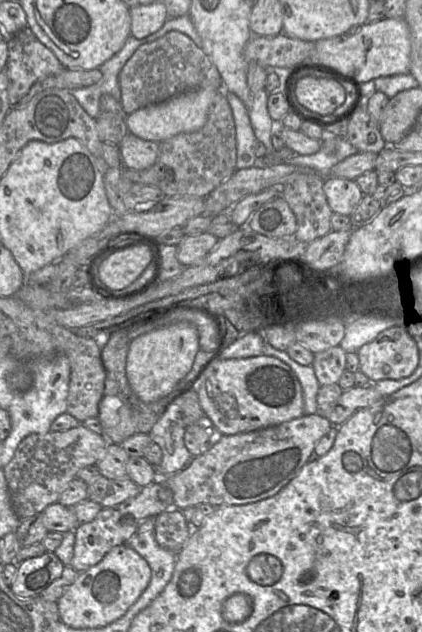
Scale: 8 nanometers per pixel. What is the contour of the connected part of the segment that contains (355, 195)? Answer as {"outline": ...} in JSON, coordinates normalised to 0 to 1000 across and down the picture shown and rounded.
{"outline":[[[773,280],[765,301],[789,337],[829,342],[863,307],[841,288],[820,282]]]}

